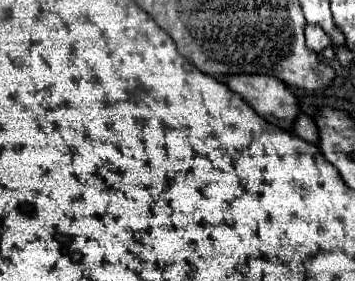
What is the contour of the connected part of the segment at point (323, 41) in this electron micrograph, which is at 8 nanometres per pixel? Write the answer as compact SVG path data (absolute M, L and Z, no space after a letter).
M307 25L305 27L305 41L311 51L321 53L325 47L331 45L331 35L325 33L319 25Z

